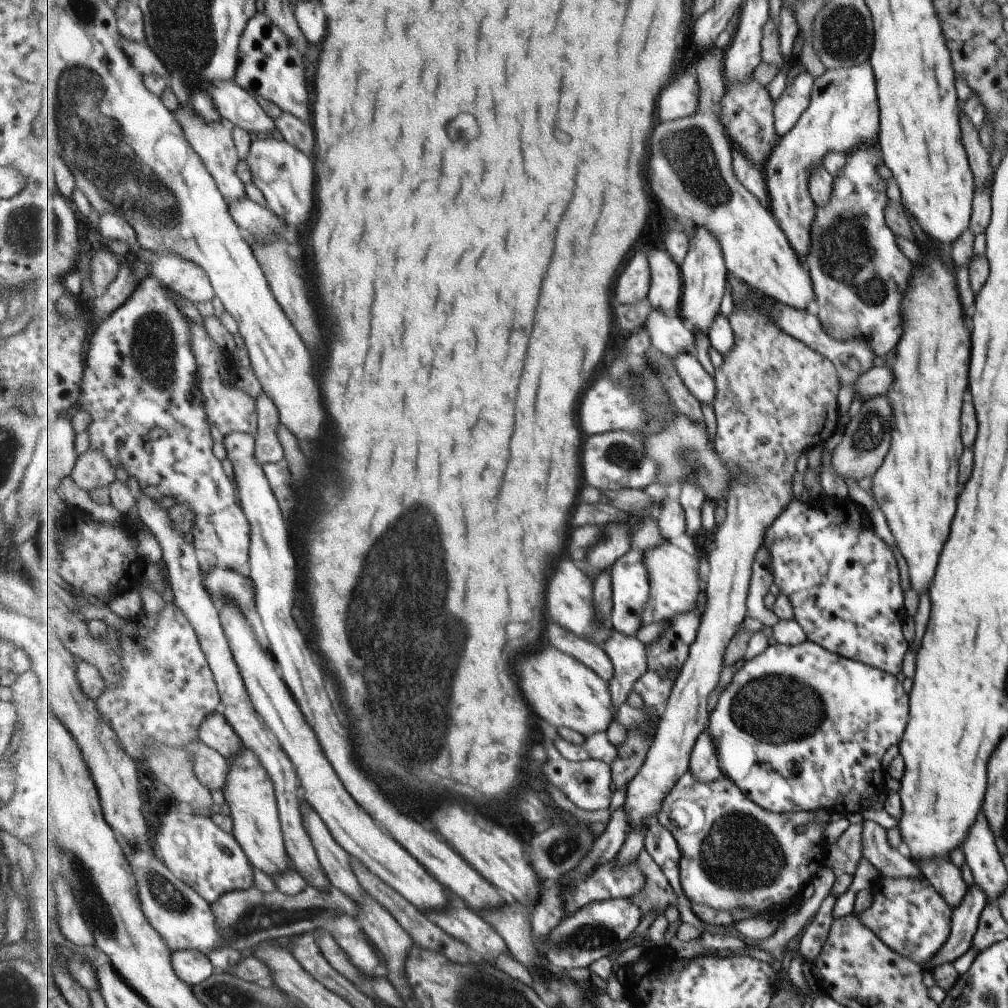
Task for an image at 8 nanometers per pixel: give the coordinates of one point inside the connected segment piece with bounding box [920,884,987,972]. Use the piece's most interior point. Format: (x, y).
(965, 916)

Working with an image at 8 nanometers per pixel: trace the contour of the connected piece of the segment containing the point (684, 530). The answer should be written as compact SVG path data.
M666 498L660 511L658 526L668 541L691 553L698 553L695 540L689 535L687 512L680 498Z

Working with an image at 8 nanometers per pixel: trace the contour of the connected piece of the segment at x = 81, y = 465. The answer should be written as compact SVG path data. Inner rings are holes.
M89 449L78 459L70 481L76 482L87 492L112 486L117 481L116 467L104 453Z

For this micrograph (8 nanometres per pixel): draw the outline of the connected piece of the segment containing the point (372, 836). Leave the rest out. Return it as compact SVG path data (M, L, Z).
M229 601L220 612L232 650L236 654L244 676L246 676L246 684L248 684L248 690L252 694L252 700L254 700L258 712L262 714L266 724L274 730L274 734L282 740L286 752L290 754L290 758L294 760L294 764L300 772L302 786L306 790L306 798L322 814L322 818L330 826L336 840L352 856L366 862L390 886L396 886L396 890L400 894L404 894L420 910L428 912L432 908L448 906L450 898L446 894L446 888L432 874L428 874L428 870L402 844L398 844L392 836L382 832L382 828L376 824L376 820L366 810L362 810L362 806L346 790L342 778L334 770L324 748L320 746L320 740L318 740L314 728L306 720L300 704L292 696L286 682L280 678L280 674L276 670L274 654L262 648L262 644L258 642L258 638L254 634L254 628L246 616L236 608L233 601Z

